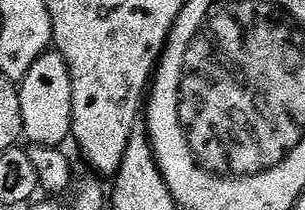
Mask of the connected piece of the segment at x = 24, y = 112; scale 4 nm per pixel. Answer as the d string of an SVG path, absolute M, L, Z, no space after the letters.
M54 50L41 54L41 58L33 62L33 70L25 74L18 89L21 98L21 122L26 143L40 144L49 148L66 145L71 135L73 86L69 78L69 66L62 54Z

